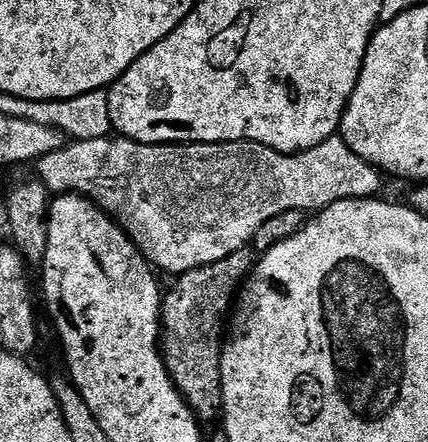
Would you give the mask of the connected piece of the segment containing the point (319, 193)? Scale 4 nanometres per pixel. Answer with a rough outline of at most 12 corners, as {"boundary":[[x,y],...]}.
{"boundary":[[342,138],[64,143],[48,193],[91,200],[160,273],[289,210],[378,197]]}

